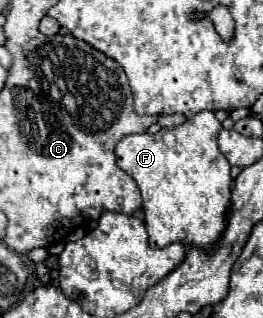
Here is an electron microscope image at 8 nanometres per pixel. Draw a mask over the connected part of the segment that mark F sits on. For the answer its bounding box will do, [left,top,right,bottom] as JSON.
[117,111,231,249]

